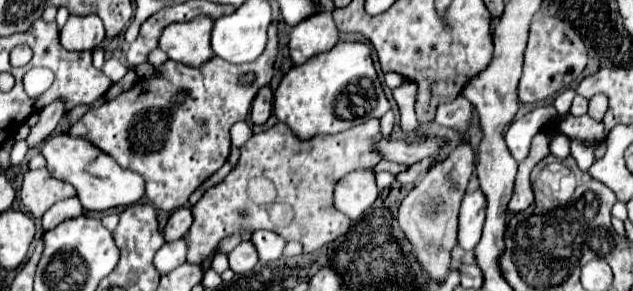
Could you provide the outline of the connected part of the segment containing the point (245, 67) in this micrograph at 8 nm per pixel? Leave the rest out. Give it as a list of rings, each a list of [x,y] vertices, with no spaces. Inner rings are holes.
[[[269,26],[269,42],[263,54],[249,64],[229,64],[211,58],[201,68],[191,68],[175,60],[159,66],[161,76],[139,80],[129,92],[113,102],[89,110],[69,132],[91,140],[125,170],[133,170],[145,180],[145,200],[161,210],[177,210],[187,204],[195,188],[215,174],[229,158],[231,126],[245,120],[259,88],[273,78],[279,52],[279,30]],[[245,74],[255,74],[249,86],[241,84]]]

